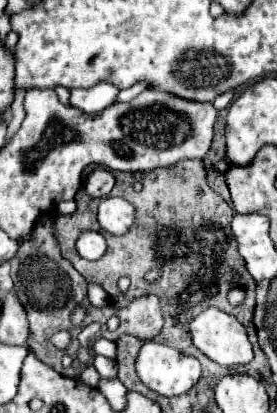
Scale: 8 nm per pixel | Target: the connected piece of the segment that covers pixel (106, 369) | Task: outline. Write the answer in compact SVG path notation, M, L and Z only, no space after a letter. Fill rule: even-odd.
M94 356L92 364L94 364L94 368L98 370L98 374L100 374L102 378L114 378L116 372L118 372L116 362L110 360L110 358L106 358L106 356Z

